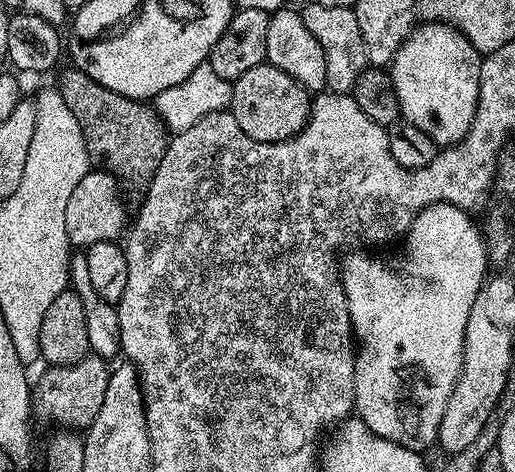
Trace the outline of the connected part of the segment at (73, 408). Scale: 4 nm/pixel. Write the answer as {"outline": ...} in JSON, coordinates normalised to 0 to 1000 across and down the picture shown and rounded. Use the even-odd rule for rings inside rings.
{"outline":[[[175,748],[146,773],[89,775],[85,784],[74,803],[70,797],[60,820],[66,881],[74,890],[89,888],[95,896],[111,896],[103,900],[118,909],[171,909],[200,858],[214,771],[196,754]]]}

